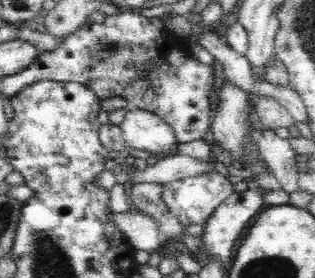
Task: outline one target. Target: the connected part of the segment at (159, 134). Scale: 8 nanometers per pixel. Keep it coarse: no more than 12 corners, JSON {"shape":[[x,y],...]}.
{"shape":[[129,107],[119,125],[135,154],[165,154],[178,144],[157,114]]}

